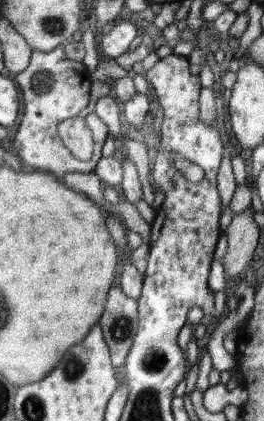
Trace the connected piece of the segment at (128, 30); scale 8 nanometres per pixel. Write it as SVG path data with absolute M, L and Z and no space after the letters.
M136 20L123 21L114 24L110 32L103 35L101 50L104 55L115 59L122 56L128 50L132 40L140 33L142 24Z

